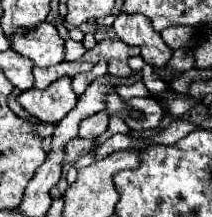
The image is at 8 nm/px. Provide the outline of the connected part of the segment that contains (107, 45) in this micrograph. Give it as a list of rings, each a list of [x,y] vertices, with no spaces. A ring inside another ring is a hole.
[[[101,40],[97,42],[95,46],[95,62],[99,62],[101,58],[103,60],[129,60],[131,56],[139,56],[139,46],[127,46],[123,40]]]

